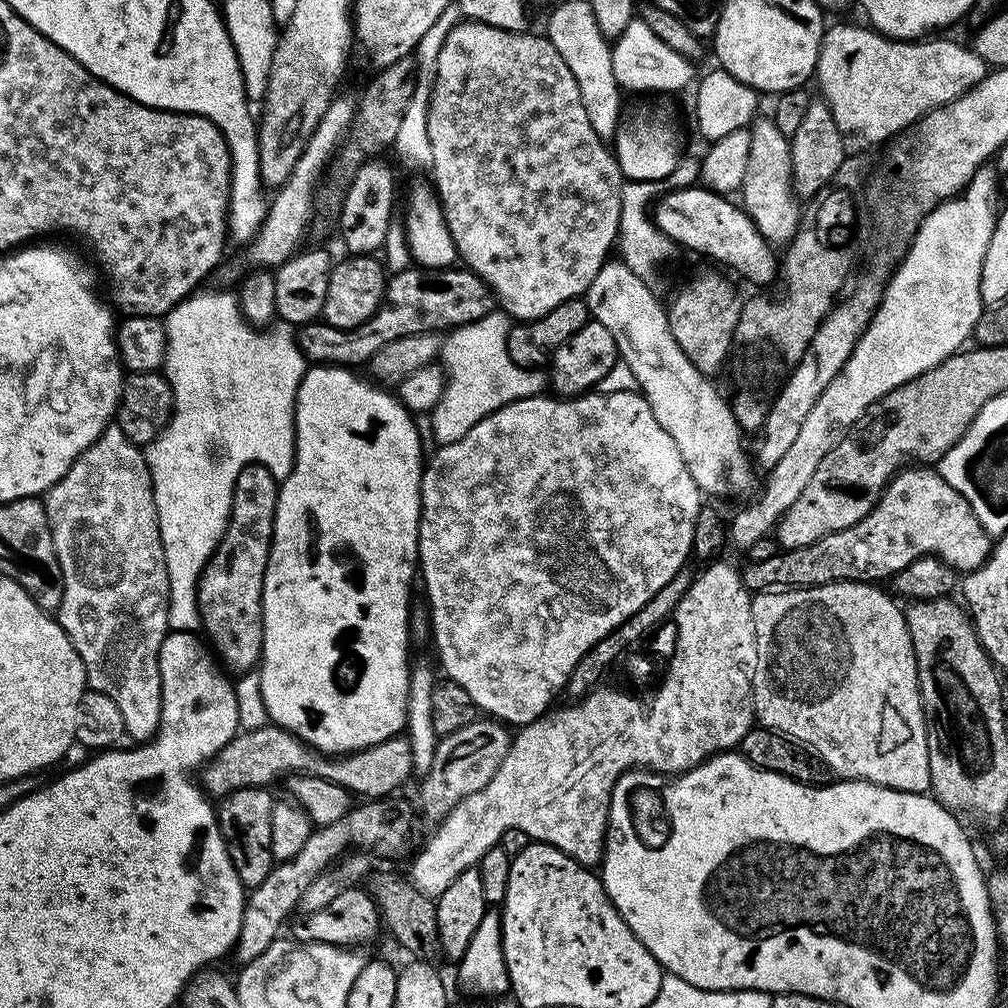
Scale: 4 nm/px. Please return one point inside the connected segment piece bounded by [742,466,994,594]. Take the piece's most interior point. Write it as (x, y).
(919, 514)

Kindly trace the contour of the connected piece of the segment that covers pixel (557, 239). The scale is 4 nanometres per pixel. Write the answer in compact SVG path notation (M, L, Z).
M465 19L456 24L439 51L437 78L428 106L429 140L433 154L430 173L436 183L434 193L444 212L445 224L453 238L457 257L463 267L482 278L492 289L499 311L516 322L542 319L567 300L583 297L587 293L590 282L598 278L598 270L608 263L608 251L611 248L613 251L620 235L622 190L626 181L620 163L616 161L615 151L601 136L594 134L594 126L590 126L590 121L586 119L582 94L578 94L578 82L574 82L574 74L570 74L570 66L562 62L562 54L558 54L558 50L554 50L554 46L543 35L528 35L479 24L477 20Z

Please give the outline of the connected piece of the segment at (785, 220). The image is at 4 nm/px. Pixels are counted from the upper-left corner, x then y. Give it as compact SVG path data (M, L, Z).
M757 115L751 121L750 131L752 149L746 158L746 178L742 178L738 200L764 240L773 246L787 246L800 225L802 211L792 182L792 145L767 115Z

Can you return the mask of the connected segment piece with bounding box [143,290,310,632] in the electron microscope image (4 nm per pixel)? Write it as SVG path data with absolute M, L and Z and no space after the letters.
M197 291L182 303L176 304L168 312L167 316L163 317L162 321L167 344L165 346L162 372L163 375L168 377L172 387L172 417L169 418L166 427L160 431L158 438L154 438L143 449L145 462L148 463L150 478L152 479L154 506L158 514L158 530L162 538L162 550L166 558L166 574L170 582L170 590L168 591L168 626L173 632L196 632L201 627L200 607L196 601L196 587L206 562L214 554L214 550L228 525L228 515L232 509L232 495L234 494L234 486L240 471L248 464L261 464L270 470L270 474L274 474L277 482L283 482L292 473L292 467L296 461L296 395L298 394L298 386L302 382L305 372L310 367L309 361L305 360L300 349L299 339L294 335L293 325L276 322L267 330L257 330L244 319L244 313L240 311L238 296L235 291L204 291Z

